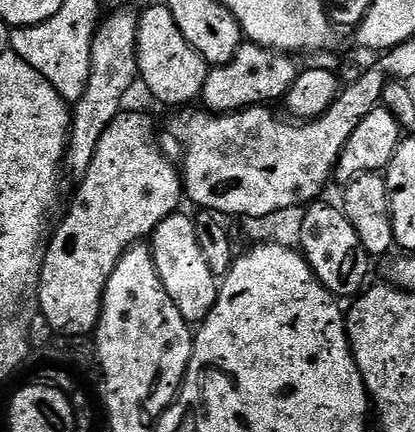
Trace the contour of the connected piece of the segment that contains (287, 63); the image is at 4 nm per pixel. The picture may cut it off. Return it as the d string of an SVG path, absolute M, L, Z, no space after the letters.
M252 42L242 43L231 62L213 66L203 84L200 96L203 108L211 113L233 113L250 106L274 103L272 101L287 96L289 87L293 85L298 72L287 54L273 49L266 49Z

